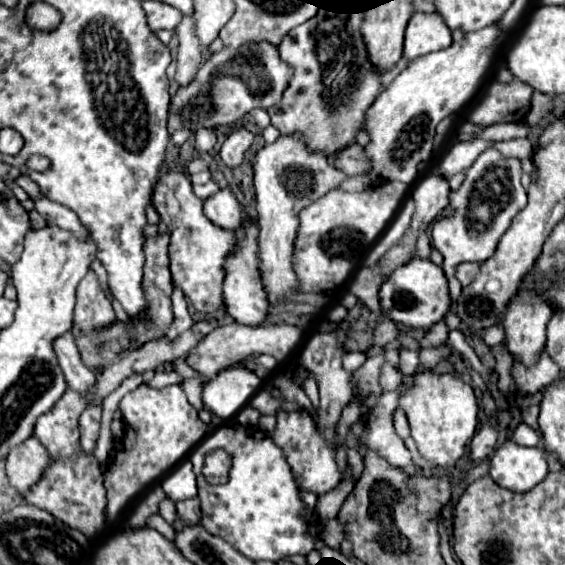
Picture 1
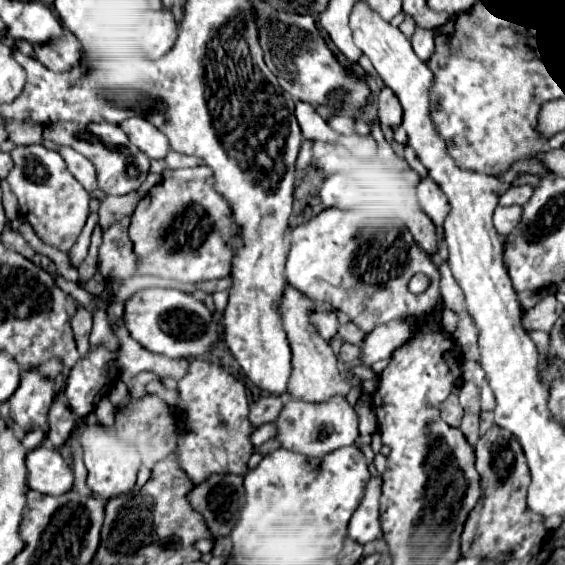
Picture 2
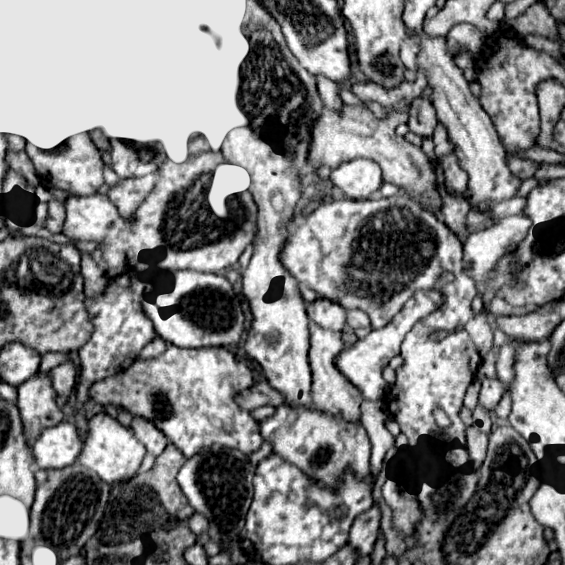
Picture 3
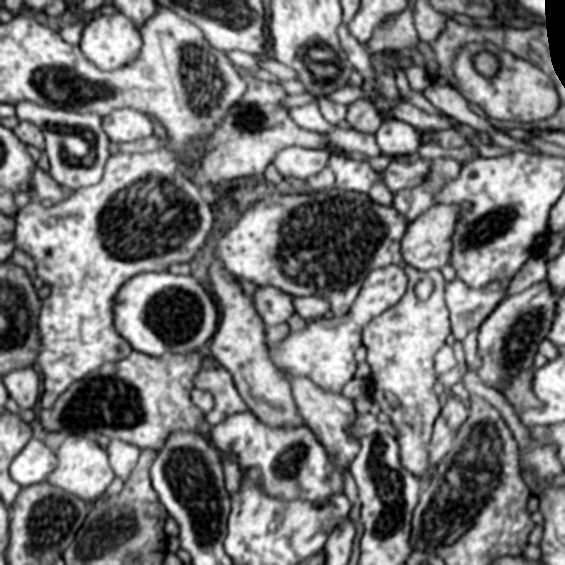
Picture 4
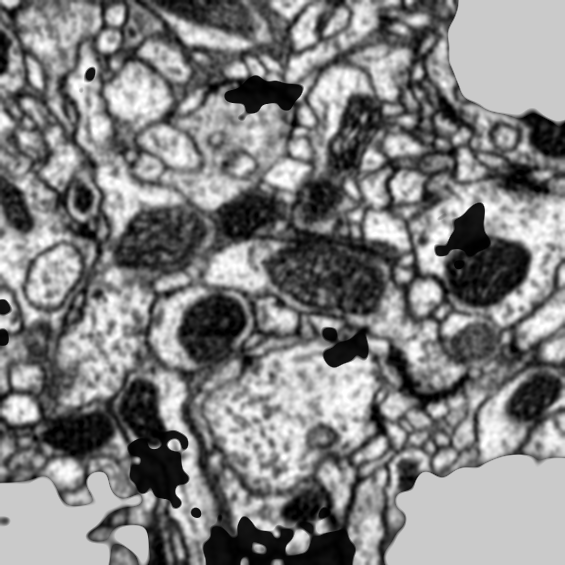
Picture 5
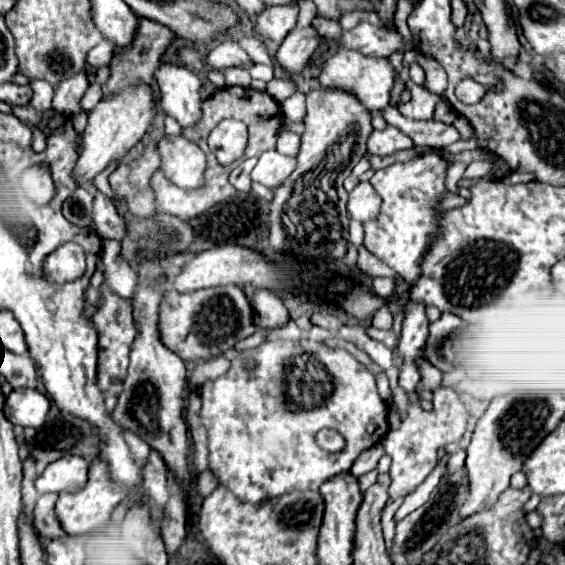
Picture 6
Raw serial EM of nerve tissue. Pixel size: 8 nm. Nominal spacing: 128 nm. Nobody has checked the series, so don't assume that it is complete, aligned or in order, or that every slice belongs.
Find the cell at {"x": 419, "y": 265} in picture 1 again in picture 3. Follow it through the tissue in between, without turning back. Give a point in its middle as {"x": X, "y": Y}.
{"x": 190, "y": 310}

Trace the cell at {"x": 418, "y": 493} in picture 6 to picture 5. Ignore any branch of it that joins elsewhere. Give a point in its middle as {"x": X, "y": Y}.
{"x": 444, "y": 459}

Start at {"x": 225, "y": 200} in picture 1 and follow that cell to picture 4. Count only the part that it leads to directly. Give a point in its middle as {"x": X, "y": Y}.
{"x": 300, "y": 162}

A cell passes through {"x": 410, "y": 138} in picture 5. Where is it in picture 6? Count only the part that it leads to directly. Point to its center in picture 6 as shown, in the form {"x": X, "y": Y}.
{"x": 381, "y": 143}

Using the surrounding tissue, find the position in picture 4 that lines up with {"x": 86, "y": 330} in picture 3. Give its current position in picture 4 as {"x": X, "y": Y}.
{"x": 48, "y": 344}

